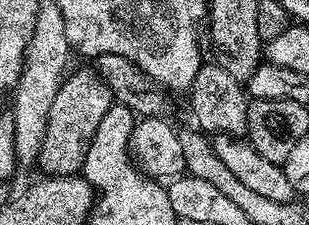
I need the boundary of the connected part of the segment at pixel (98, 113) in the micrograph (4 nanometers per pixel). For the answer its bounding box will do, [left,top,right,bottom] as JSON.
[37,71,112,176]

